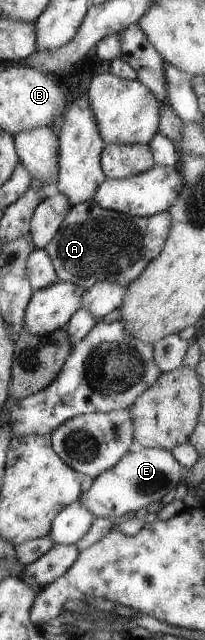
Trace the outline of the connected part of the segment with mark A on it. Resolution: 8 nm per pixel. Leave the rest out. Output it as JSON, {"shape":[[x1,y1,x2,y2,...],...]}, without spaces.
{"shape":[[88,200,69,209,58,232,45,250,54,263,59,280,72,282,83,289,88,289,103,280,128,286,162,252,164,242,170,236,170,226,172,226,172,214,169,210,149,217,133,217,115,210,100,208,96,202]]}

